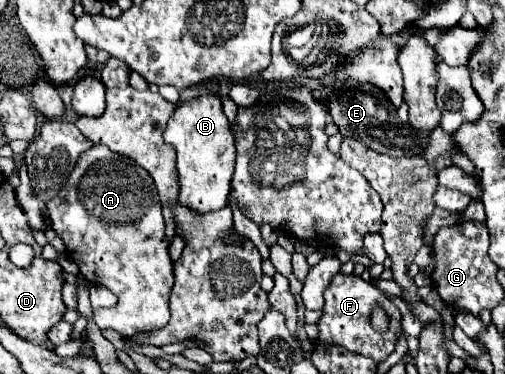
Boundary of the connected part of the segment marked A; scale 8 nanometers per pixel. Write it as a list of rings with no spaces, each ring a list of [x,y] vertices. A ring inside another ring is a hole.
[[[94,145],[80,155],[66,189],[46,203],[50,227],[66,243],[70,259],[80,267],[80,273],[92,284],[104,285],[118,297],[118,305],[108,311],[94,311],[104,321],[96,321],[100,329],[113,329],[122,337],[130,338],[150,329],[164,327],[170,319],[168,293],[174,283],[172,259],[168,255],[168,241],[164,235],[164,217],[154,199],[154,181],[146,169],[132,159],[110,151],[104,145]]]

